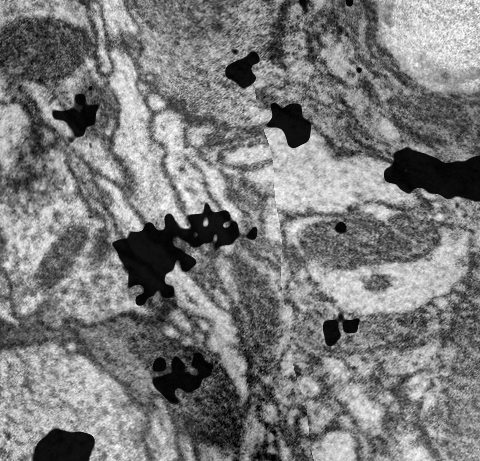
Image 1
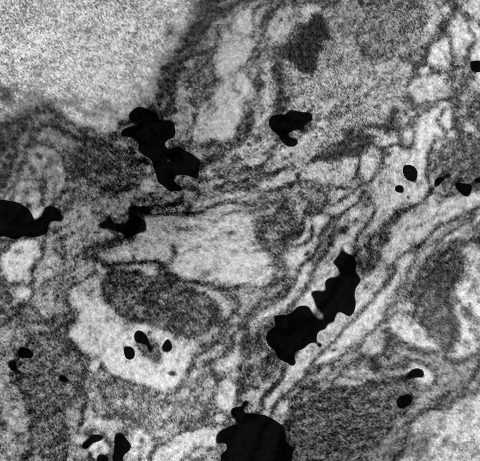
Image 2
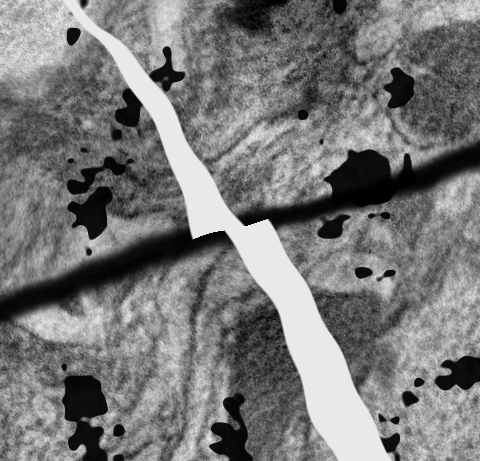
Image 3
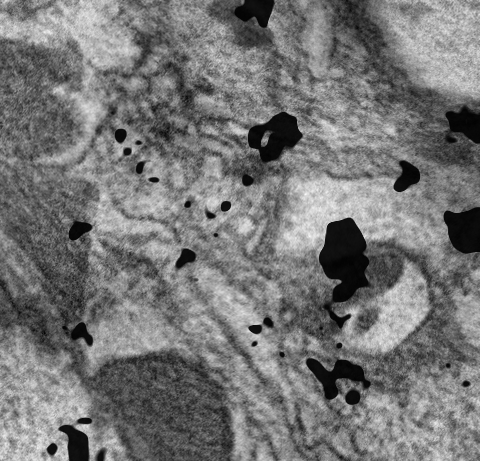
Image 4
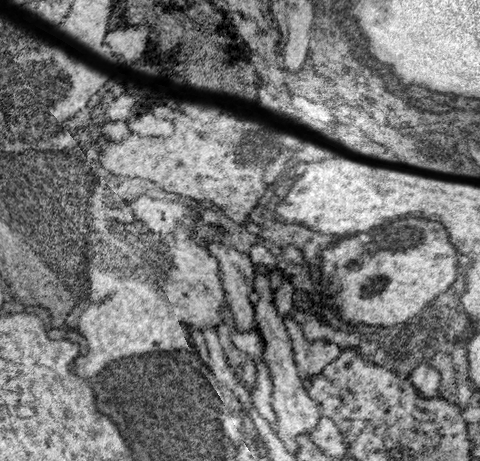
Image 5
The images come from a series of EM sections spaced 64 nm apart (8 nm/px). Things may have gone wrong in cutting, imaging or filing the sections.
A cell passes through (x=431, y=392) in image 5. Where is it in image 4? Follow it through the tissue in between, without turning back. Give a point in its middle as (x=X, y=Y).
(x=417, y=405)

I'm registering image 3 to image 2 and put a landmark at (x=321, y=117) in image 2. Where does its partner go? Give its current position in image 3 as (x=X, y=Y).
(x=276, y=83)

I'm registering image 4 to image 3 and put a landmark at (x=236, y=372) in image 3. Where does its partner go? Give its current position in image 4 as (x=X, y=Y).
(x=214, y=404)

